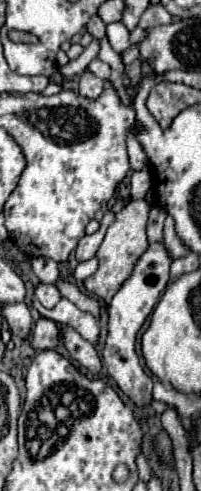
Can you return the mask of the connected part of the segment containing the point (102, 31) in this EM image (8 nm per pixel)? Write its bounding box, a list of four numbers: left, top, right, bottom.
[86,16,106,40]

